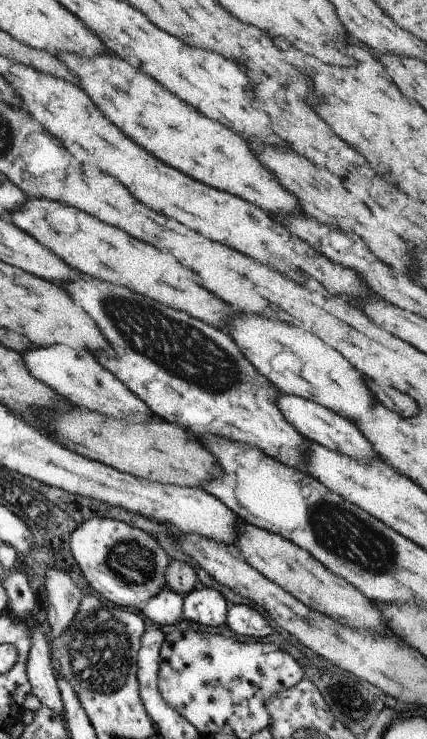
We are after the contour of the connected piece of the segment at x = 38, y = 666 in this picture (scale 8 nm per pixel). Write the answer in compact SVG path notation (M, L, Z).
M39 623L35 625L33 645L29 651L28 680L33 685L34 696L40 700L43 706L62 714L60 692L58 690L54 666L52 666L52 650L48 646L47 628Z

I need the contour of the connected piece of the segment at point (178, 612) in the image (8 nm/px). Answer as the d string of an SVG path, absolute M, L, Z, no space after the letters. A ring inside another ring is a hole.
M170 589L163 590L141 610L142 614L157 627L175 625L183 617L183 598Z

